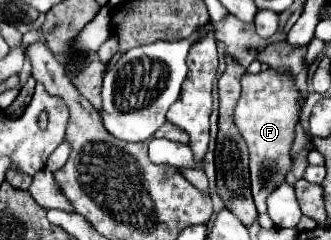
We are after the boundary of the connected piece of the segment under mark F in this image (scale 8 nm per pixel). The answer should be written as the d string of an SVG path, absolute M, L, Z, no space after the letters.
M266 69L256 75L242 75L242 95L234 107L234 125L238 127L240 135L244 137L248 151L250 151L250 181L252 181L252 195L256 201L258 213L266 213L266 199L268 195L280 187L280 183L286 179L288 171L292 169L292 143L294 143L294 127L300 123L300 91L296 87L296 79L290 71L280 69Z

